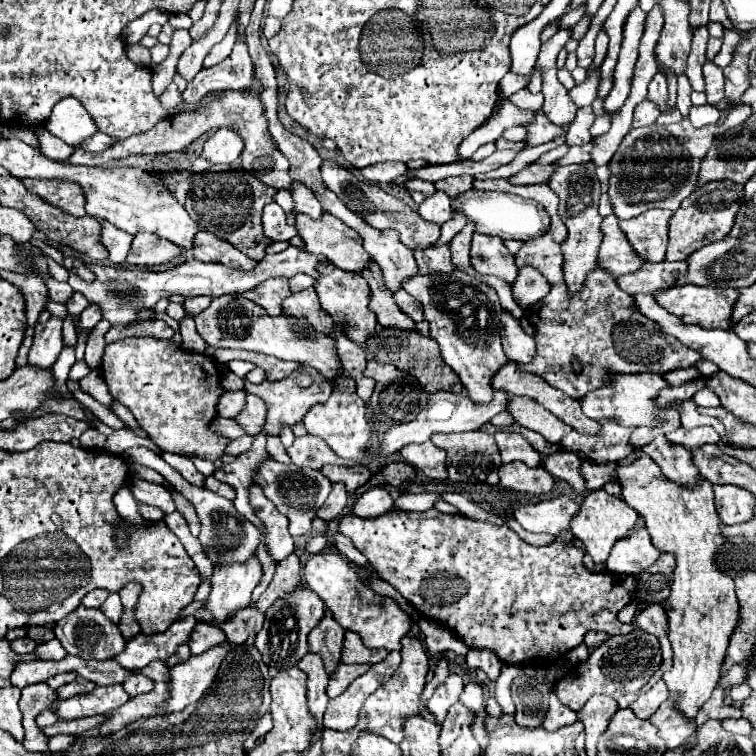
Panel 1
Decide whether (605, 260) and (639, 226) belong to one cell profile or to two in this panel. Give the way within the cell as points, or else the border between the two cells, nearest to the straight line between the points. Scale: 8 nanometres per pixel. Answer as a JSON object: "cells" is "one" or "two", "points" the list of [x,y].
{"cells":"two","points":[[621,220],[620,227],[626,234],[628,241],[637,251],[637,254],[643,255],[649,262]]}

